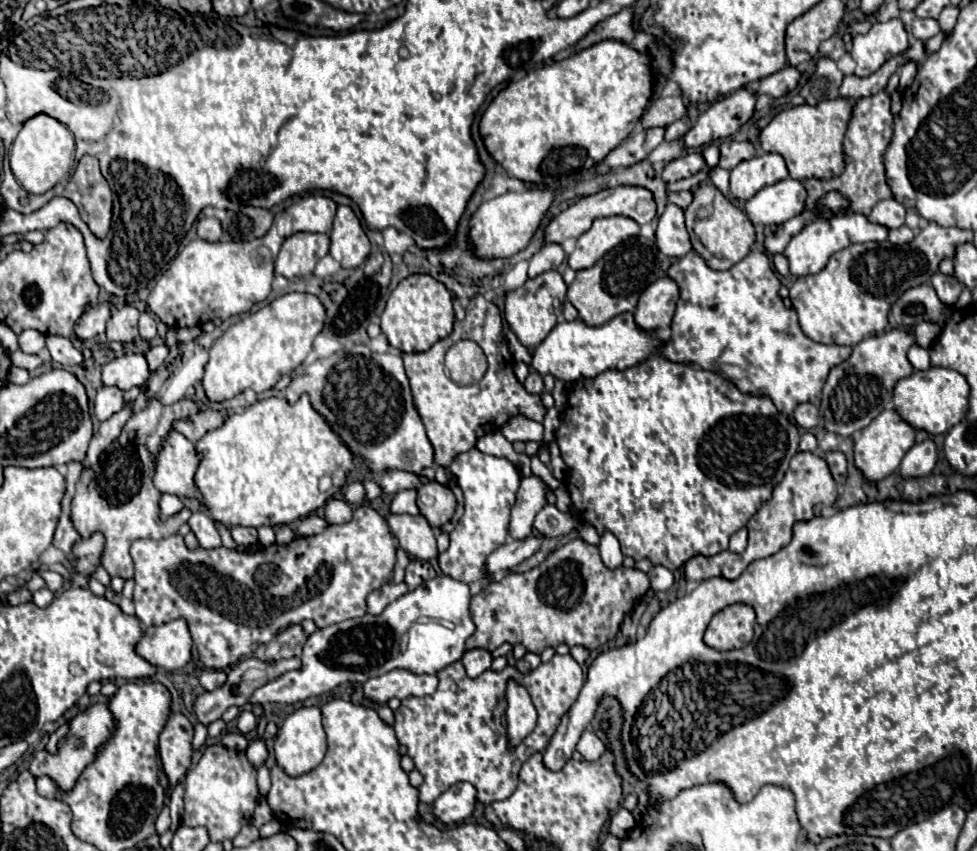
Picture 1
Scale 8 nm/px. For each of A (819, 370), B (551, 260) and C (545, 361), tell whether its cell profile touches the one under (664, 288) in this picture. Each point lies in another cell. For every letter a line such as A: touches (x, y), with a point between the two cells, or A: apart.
A: touches (677, 299)
B: apart
C: touches (639, 327)

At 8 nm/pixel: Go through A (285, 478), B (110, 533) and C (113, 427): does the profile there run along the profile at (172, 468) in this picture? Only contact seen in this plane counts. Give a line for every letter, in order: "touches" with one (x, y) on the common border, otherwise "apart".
A: touches (195, 472)
B: touches (154, 463)
C: apart

